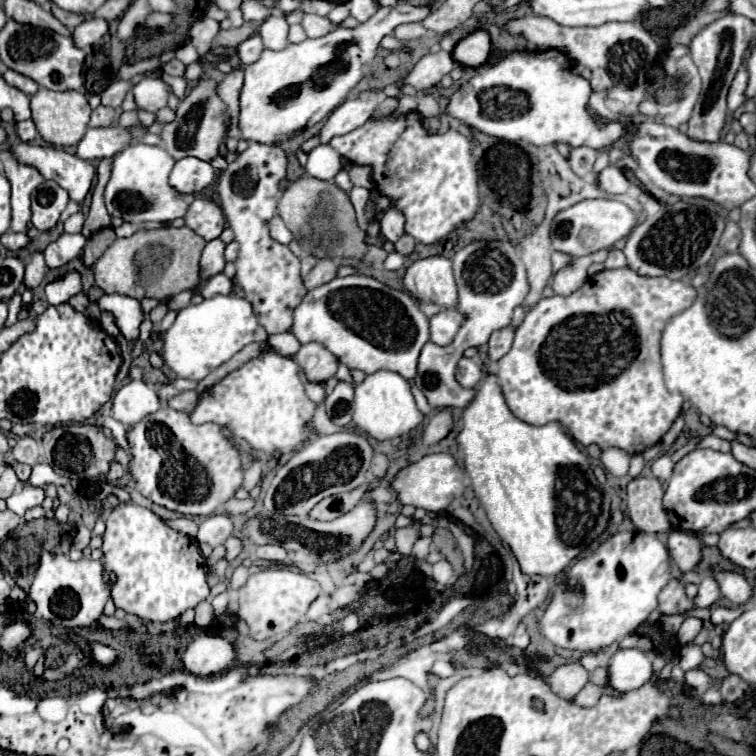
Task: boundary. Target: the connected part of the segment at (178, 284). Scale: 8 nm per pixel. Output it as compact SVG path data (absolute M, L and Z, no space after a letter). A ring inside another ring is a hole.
M186 226L148 232L140 230L130 238L118 238L112 246L108 246L108 250L100 256L100 260L94 266L96 286L102 288L106 294L126 294L136 300L142 298L164 300L172 298L182 290L194 290L202 282L200 254L204 246L206 246L204 238L200 238Z

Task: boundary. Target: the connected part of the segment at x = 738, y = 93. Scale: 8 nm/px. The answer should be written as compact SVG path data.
M742 66L730 86L730 92L728 92L728 110L734 112L736 108L740 108L744 104L744 88L748 84L748 70Z

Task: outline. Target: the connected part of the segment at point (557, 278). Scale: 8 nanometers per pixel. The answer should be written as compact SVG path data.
M602 249L594 254L588 254L582 256L582 258L576 258L572 264L568 264L566 268L562 268L560 272L554 274L554 280L552 280L552 290L560 296L568 296L572 292L576 292L588 278L586 270L588 266L593 264L595 259L603 259L603 262L608 256L608 249Z

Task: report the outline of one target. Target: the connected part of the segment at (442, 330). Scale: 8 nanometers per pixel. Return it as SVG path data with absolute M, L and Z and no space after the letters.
M444 308L430 318L430 340L438 346L448 346L460 328L462 314L456 308Z

